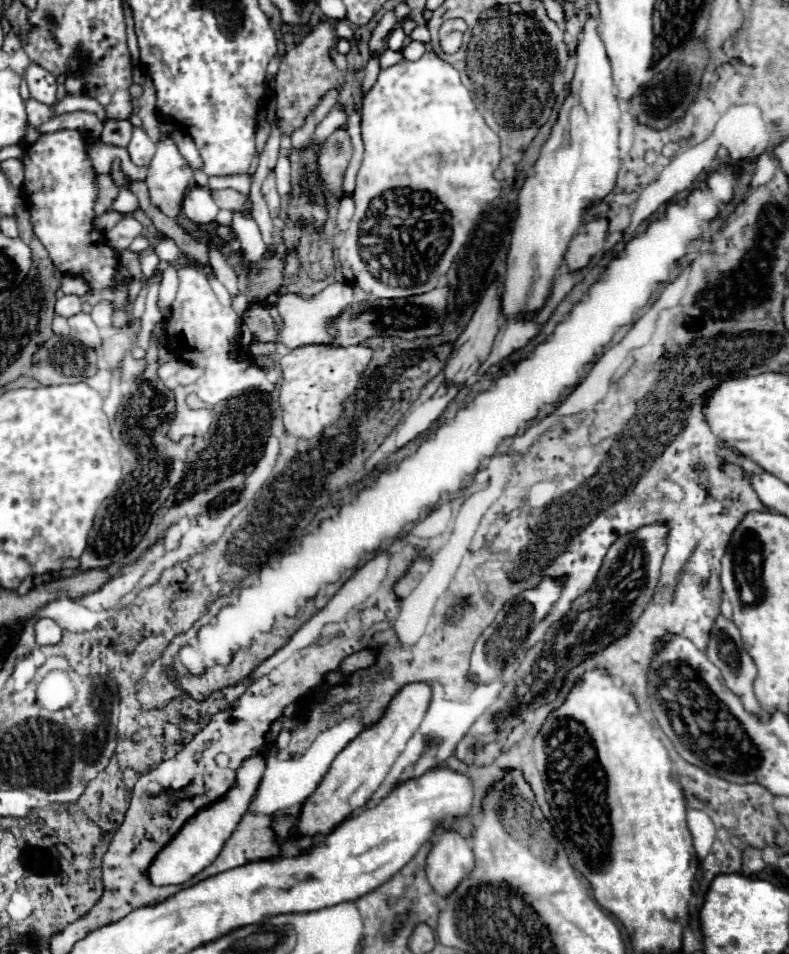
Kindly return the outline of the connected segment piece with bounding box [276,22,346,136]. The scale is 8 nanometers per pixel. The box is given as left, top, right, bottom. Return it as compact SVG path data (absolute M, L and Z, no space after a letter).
M318 22L308 36L300 40L298 46L288 50L276 74L276 124L282 136L290 136L294 130L302 128L306 116L316 108L328 90L340 90L346 82L344 74L336 68L330 58L330 50L336 46L336 34L326 22Z

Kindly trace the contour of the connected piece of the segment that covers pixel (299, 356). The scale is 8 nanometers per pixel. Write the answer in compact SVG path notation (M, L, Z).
M308 344L294 348L280 360L280 408L284 426L298 438L320 436L324 428L336 424L344 414L344 402L356 394L360 376L370 364L374 350L366 346L330 346Z

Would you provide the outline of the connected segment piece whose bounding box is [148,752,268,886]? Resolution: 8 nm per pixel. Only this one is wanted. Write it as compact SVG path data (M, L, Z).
M260 752L260 756L248 756L248 760L244 760L244 764L240 764L240 768L236 770L236 784L224 796L220 796L216 804L200 808L200 812L196 812L196 816L192 816L192 820L188 820L188 824L184 824L184 828L180 828L180 832L172 836L172 840L160 850L160 856L152 860L152 868L148 868L148 880L152 880L152 884L182 884L204 870L208 864L212 864L212 860L220 854L224 842L232 836L238 822L246 814L248 804L252 802L264 776L266 760L268 752Z

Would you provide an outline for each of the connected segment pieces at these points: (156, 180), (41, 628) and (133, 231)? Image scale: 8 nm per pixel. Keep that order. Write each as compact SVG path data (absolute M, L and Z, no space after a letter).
M162 138L156 154L148 166L146 184L150 188L150 202L166 216L176 218L182 208L182 200L192 180L192 168L180 156L174 142Z
M40 618L36 622L36 638L40 640L40 646L54 646L62 640L62 628L48 618Z
M124 218L122 222L118 222L110 232L106 232L106 240L108 240L108 246L122 252L122 250L128 250L130 242L138 236L142 236L142 230L144 226L136 220L136 218Z

